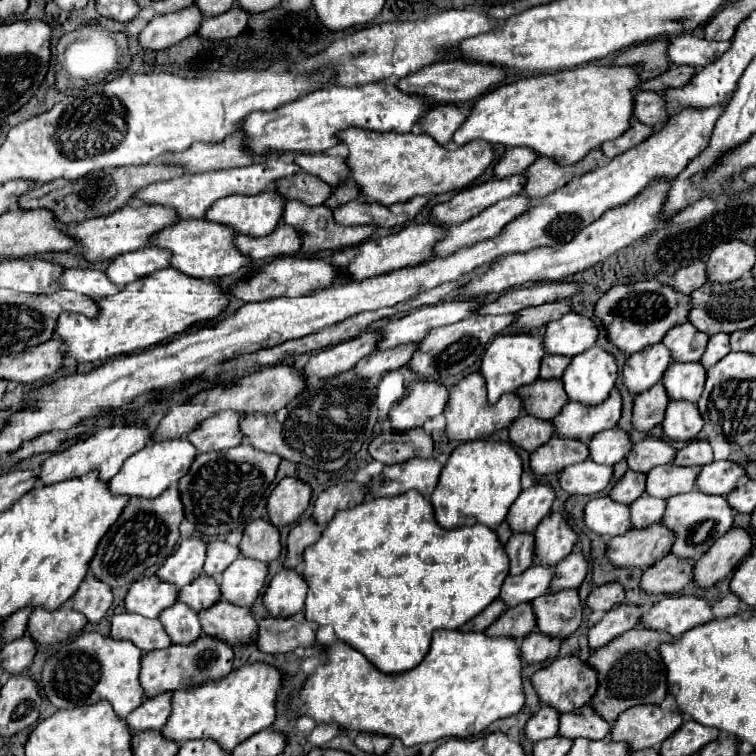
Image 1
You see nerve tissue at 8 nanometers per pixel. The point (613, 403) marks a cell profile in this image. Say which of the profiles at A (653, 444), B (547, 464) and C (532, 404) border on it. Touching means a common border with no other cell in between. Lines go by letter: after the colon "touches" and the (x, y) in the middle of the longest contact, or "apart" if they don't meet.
A: apart
B: touches (570, 438)
C: touches (559, 411)

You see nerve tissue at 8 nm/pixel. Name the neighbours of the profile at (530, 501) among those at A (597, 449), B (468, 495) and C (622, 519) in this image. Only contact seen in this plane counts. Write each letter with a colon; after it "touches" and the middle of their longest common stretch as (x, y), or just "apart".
A: apart
B: touches (511, 505)
C: apart

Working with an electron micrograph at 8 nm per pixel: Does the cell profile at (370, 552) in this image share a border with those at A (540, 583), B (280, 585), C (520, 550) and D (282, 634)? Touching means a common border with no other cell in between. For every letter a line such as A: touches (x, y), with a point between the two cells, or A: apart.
A: touches (501, 585)
B: touches (306, 587)
C: touches (507, 559)
D: touches (310, 620)

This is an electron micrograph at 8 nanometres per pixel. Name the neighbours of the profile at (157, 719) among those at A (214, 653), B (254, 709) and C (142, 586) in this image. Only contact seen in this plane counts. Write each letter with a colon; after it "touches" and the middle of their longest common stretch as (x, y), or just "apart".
A: touches (159, 695)
B: touches (170, 712)
C: apart

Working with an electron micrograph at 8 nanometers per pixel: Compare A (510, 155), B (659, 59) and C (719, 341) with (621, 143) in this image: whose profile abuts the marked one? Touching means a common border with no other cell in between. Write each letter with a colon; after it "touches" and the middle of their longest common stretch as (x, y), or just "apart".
A: apart
B: apart
C: apart

